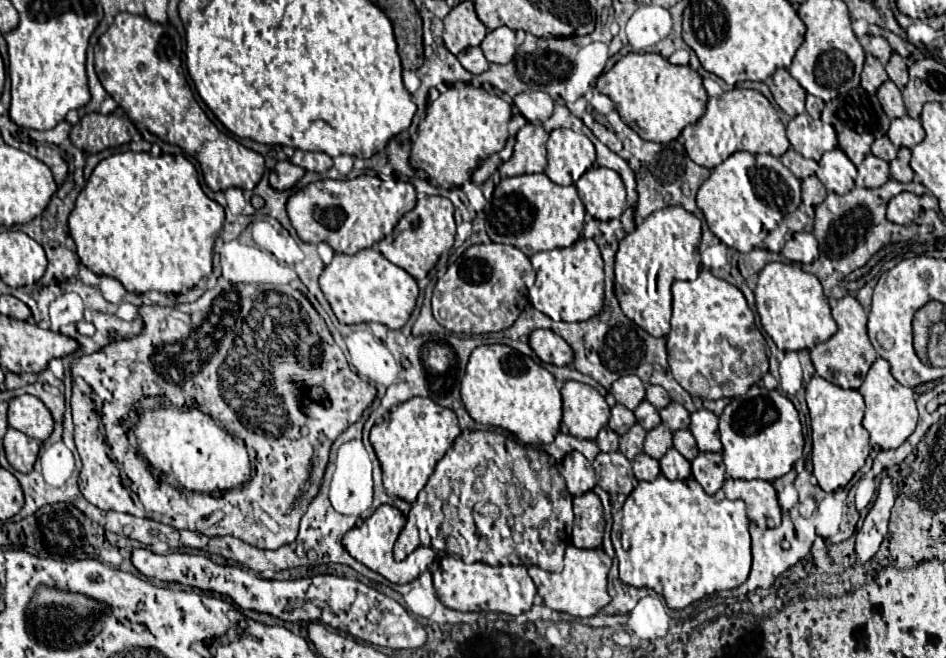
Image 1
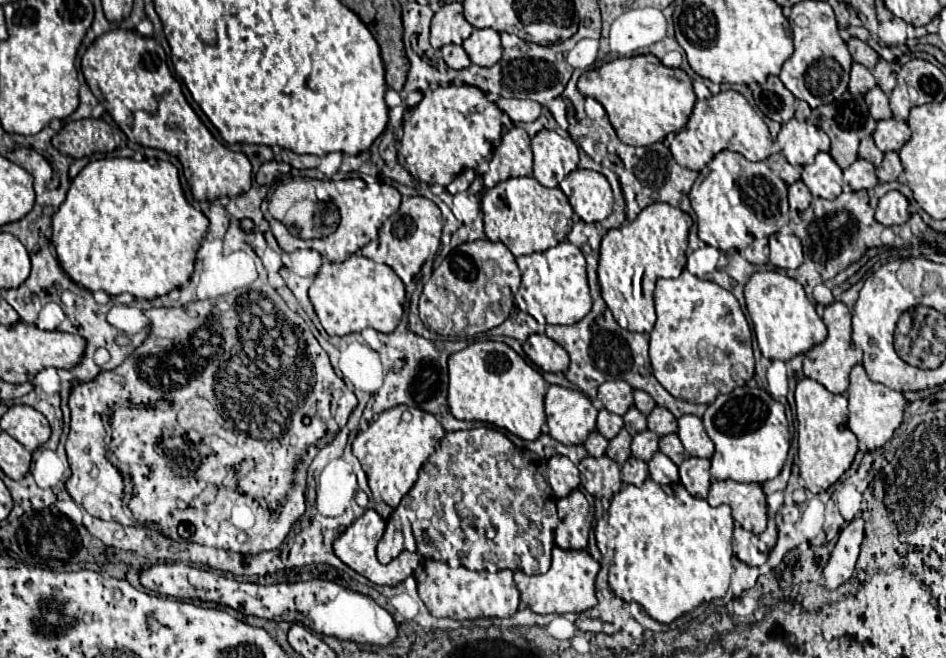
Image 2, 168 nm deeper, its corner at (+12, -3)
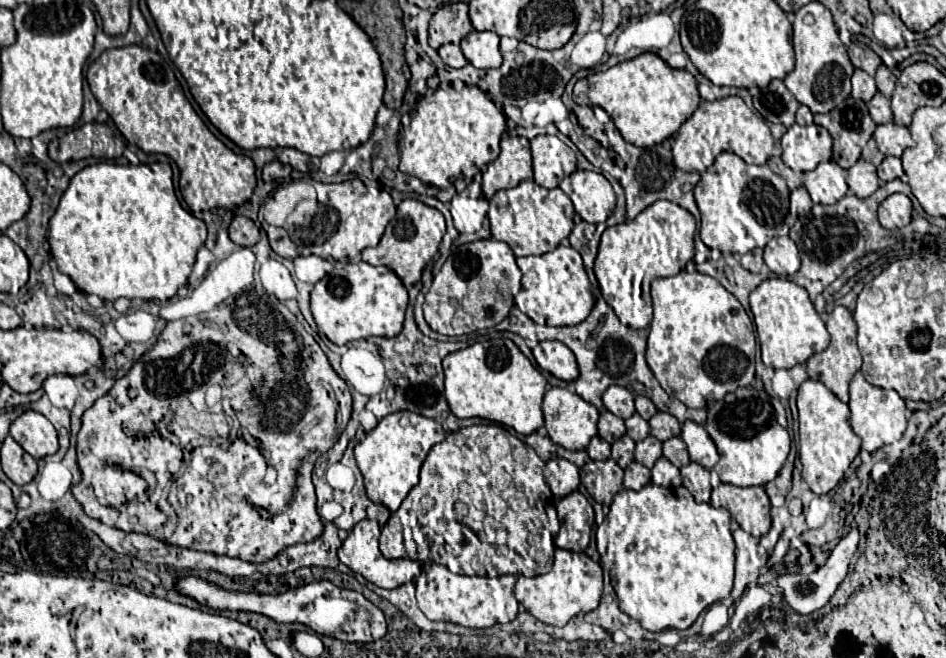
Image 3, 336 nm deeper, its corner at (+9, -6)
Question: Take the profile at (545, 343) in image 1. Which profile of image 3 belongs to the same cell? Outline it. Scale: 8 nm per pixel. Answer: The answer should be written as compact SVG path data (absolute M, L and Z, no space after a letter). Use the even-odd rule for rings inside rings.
M553 340L539 342L533 348L533 356L541 370L551 372L553 376L565 382L571 382L579 376L575 354L563 342L553 342Z

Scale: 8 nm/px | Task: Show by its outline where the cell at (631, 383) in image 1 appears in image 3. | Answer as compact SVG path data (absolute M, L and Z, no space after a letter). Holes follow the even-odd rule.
M609 386L609 390L605 390L605 394L603 394L603 404L609 412L613 412L615 416L619 416L623 420L627 420L635 414L633 394L623 386Z

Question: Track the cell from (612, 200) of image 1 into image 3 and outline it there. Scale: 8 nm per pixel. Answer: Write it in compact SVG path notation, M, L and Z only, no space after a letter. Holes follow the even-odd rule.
M575 170L559 187L573 200L575 212L585 222L605 222L615 210L615 192L609 180L599 172Z

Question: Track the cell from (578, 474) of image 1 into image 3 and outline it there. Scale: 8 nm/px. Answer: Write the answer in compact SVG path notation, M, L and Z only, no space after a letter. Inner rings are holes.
M565 458L549 460L543 468L543 474L545 474L545 480L555 498L563 498L565 494L571 494L581 484L579 468Z

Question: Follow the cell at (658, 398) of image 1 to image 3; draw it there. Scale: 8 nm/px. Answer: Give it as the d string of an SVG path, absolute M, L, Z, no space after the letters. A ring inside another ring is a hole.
M635 396L635 408L637 408L637 414L641 414L641 418L645 420L651 420L651 416L657 412L655 404L647 396Z

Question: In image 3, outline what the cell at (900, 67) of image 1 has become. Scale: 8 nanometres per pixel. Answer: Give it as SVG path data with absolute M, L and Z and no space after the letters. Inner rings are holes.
M885 64L879 66L879 70L875 74L875 82L877 82L877 90L881 94L885 94L887 98L891 98L893 90L895 90L895 84L897 84L897 78L895 78L895 74Z

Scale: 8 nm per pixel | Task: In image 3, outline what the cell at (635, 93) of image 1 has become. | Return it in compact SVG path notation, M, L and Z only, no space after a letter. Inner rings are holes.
M653 52L581 78L573 88L573 100L581 106L601 106L611 116L625 142L641 148L661 144L673 136L701 102L697 80L687 70L667 66Z

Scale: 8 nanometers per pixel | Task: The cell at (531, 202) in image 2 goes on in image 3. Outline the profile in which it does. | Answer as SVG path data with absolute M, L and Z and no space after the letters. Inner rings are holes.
M525 180L509 190L499 190L491 198L489 208L489 222L491 222L491 236L495 240L507 242L515 256L531 256L531 254L547 254L555 250L563 238L567 238L573 230L573 202L561 190L547 190L533 180Z

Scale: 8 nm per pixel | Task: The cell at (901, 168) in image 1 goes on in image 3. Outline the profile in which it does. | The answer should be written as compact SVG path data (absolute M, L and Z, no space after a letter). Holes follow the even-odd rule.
M887 156L877 170L879 170L879 178L881 178L883 182L889 182L889 180L895 180L897 178L903 181L906 179L906 183L908 182L908 178L905 172L903 172L901 158Z

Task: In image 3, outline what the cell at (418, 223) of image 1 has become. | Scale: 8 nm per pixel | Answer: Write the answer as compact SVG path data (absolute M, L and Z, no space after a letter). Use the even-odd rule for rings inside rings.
M407 198L397 206L397 214L387 224L387 230L385 230L381 242L375 248L363 250L363 260L373 266L391 268L401 278L401 282L409 288L421 280L421 272L423 272L425 264L437 254L443 234L445 234L443 214L437 208L431 208L419 200Z

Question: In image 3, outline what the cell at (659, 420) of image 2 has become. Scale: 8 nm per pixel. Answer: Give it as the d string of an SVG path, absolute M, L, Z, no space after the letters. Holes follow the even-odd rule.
M657 412L657 414L649 420L649 426L651 426L651 434L653 434L657 440L661 440L661 442L665 442L665 440L681 434L681 424L679 424L679 420L673 418L673 416L667 414L667 412Z

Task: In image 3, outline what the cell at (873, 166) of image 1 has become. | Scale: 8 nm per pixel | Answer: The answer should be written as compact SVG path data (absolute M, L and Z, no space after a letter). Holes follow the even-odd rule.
M863 158L857 160L857 164L847 170L847 174L849 174L849 188L859 198L867 198L879 188L877 168L871 162L865 162Z

